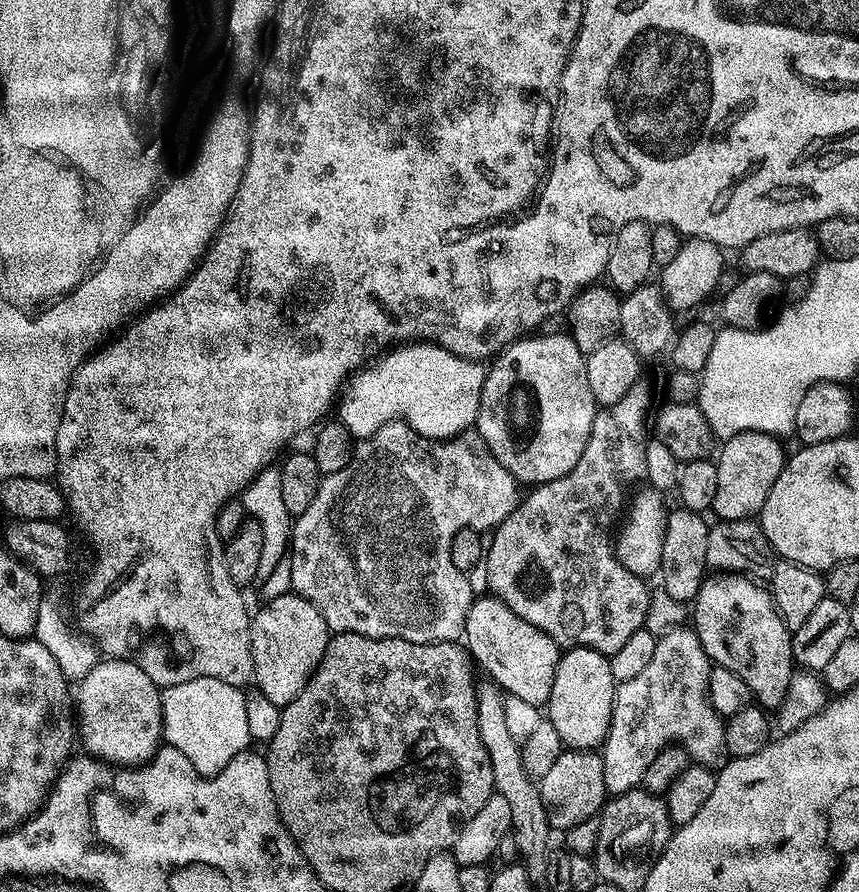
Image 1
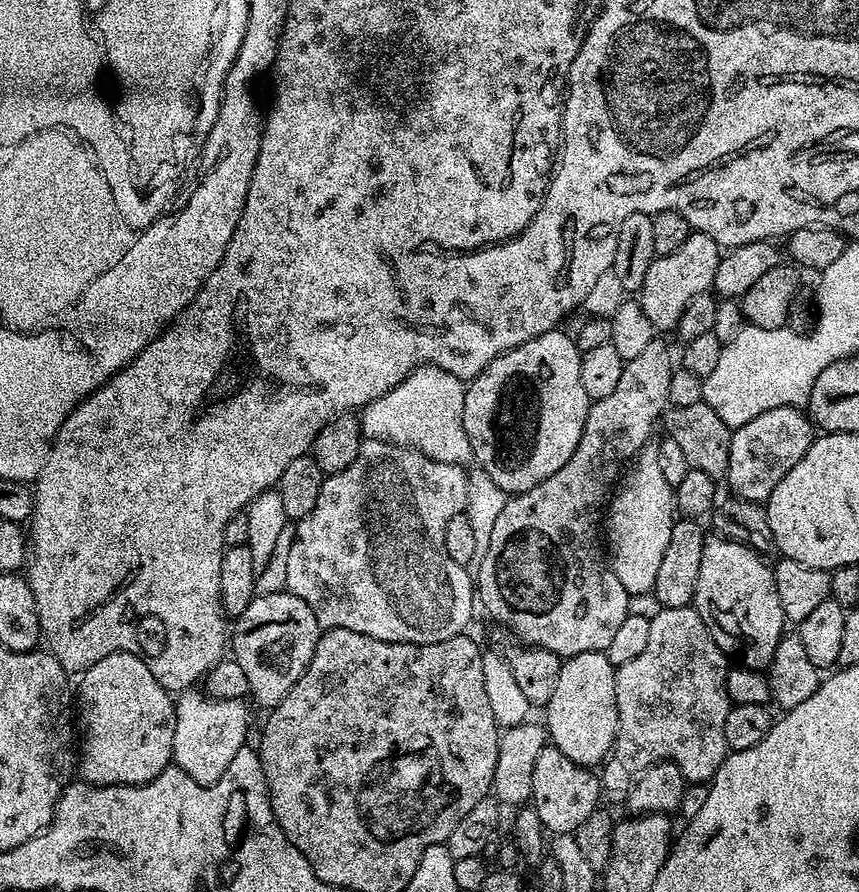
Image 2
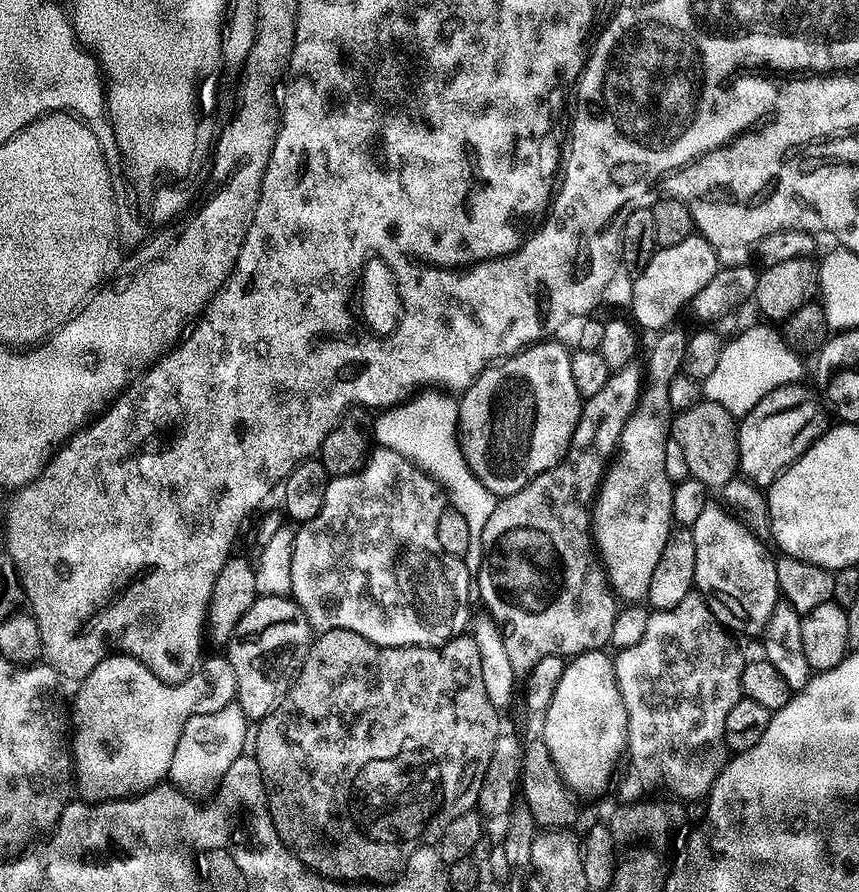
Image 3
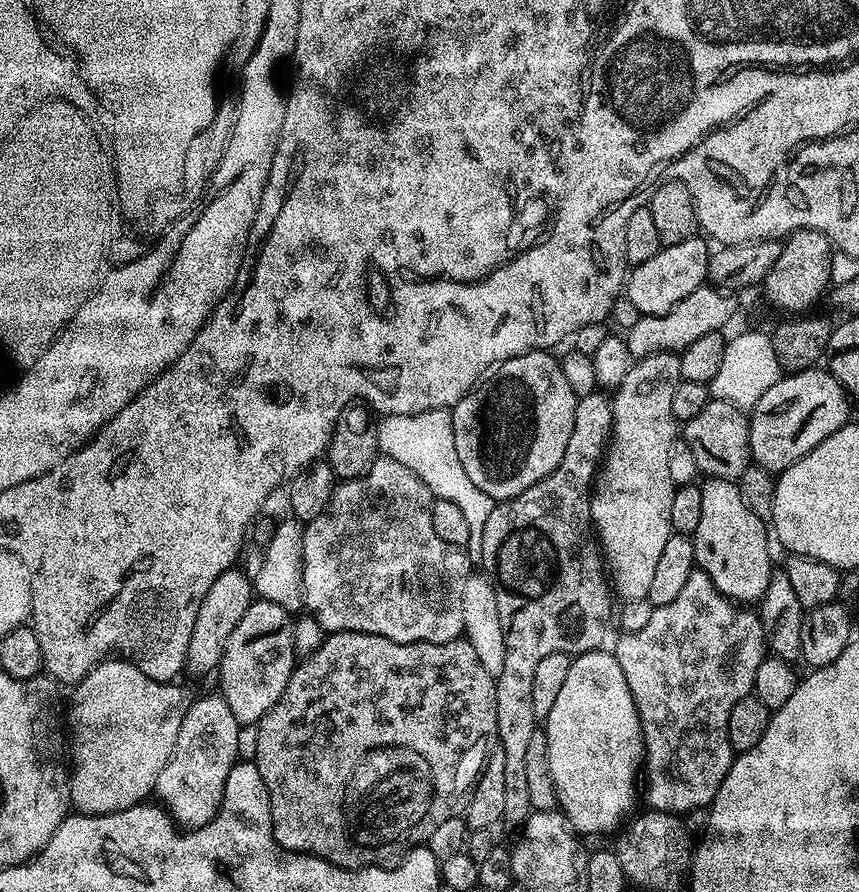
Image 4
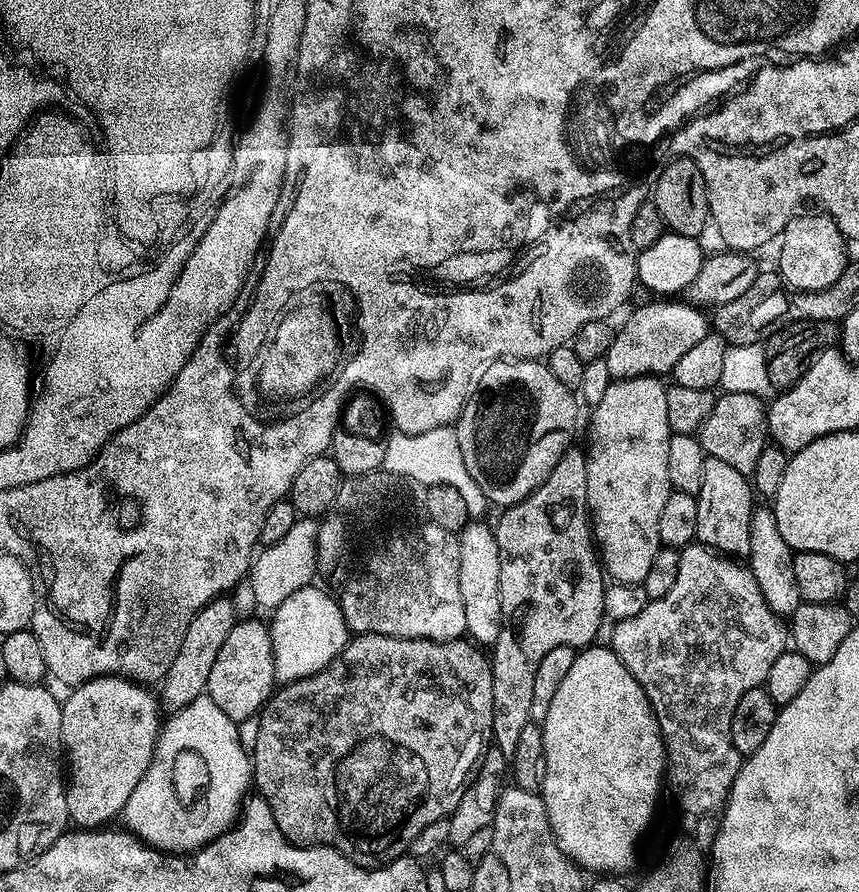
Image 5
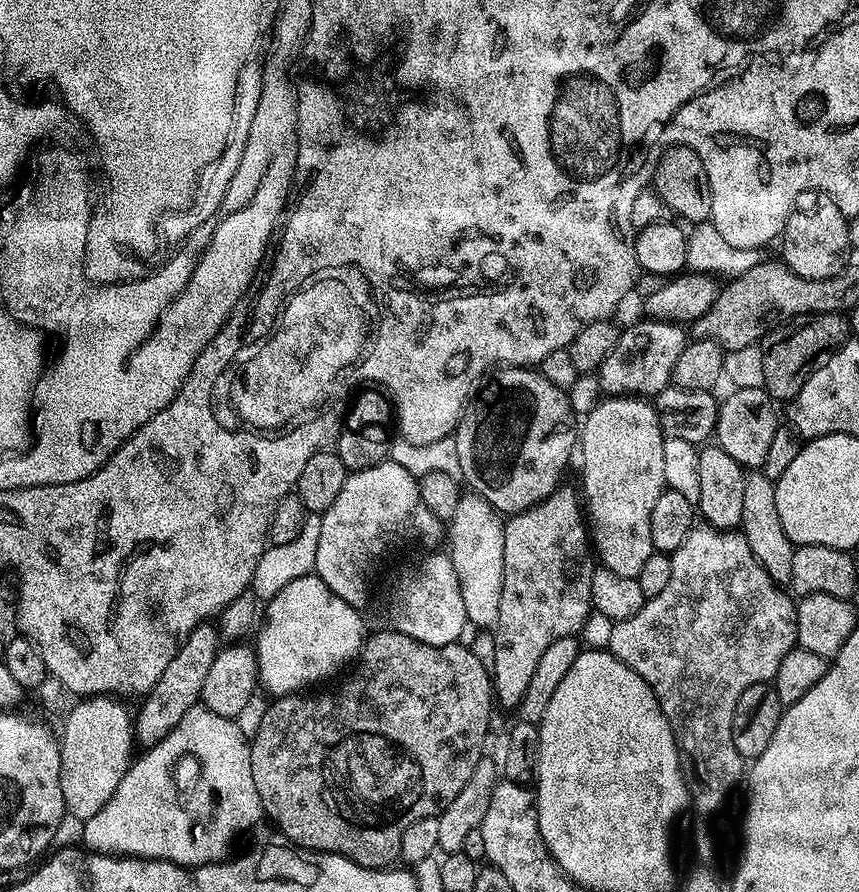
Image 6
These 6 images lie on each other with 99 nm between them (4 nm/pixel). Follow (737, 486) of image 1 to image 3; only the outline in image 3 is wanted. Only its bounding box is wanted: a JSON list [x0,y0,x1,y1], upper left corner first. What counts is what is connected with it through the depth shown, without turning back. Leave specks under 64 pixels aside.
[739,382,829,488]

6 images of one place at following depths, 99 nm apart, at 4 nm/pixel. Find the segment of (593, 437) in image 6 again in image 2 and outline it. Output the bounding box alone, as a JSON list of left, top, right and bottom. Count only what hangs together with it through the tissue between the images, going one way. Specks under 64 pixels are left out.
[606,442,677,597]

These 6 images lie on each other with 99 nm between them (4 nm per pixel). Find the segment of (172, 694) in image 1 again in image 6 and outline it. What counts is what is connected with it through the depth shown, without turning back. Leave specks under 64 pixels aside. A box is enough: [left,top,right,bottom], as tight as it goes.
[83,703,262,868]

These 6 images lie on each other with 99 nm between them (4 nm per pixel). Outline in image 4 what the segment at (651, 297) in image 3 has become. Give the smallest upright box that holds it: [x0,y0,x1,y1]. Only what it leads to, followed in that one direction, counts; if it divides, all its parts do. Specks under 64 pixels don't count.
[626,235,709,316]

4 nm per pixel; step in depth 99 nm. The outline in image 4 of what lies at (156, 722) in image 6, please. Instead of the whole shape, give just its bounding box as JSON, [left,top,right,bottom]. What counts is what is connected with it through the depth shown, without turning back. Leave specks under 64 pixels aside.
[184,566,254,676]

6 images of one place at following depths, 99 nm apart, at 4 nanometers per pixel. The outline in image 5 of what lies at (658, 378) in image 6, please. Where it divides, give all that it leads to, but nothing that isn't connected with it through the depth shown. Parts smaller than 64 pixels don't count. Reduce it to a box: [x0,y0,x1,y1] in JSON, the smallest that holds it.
[607,298,710,378]

